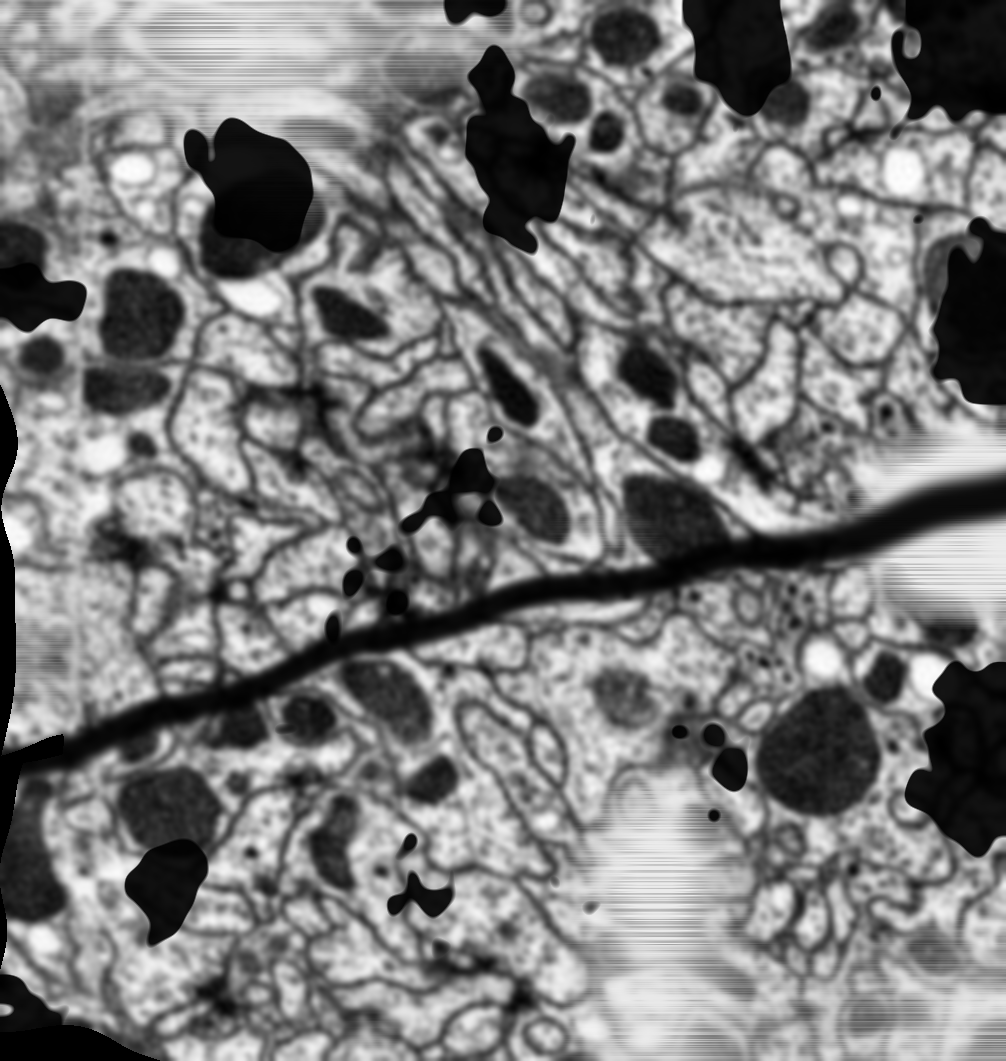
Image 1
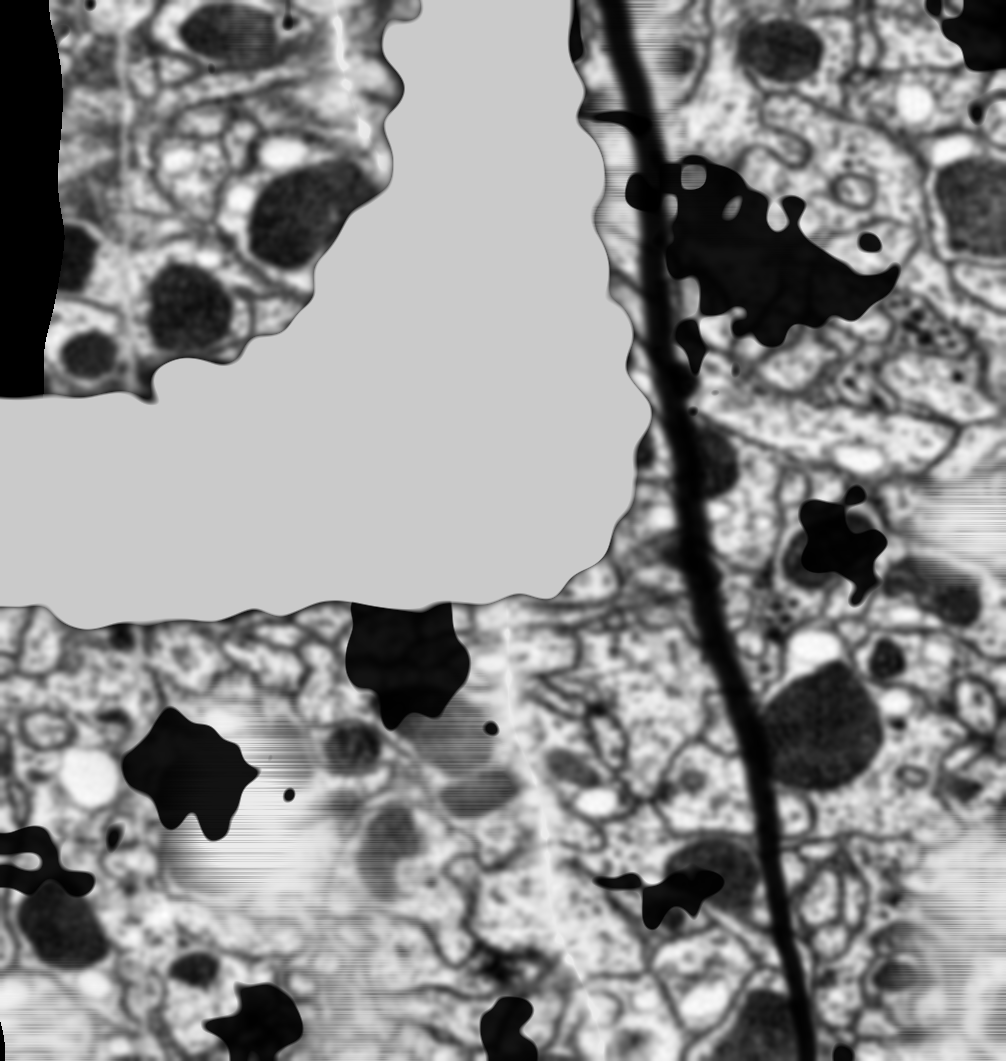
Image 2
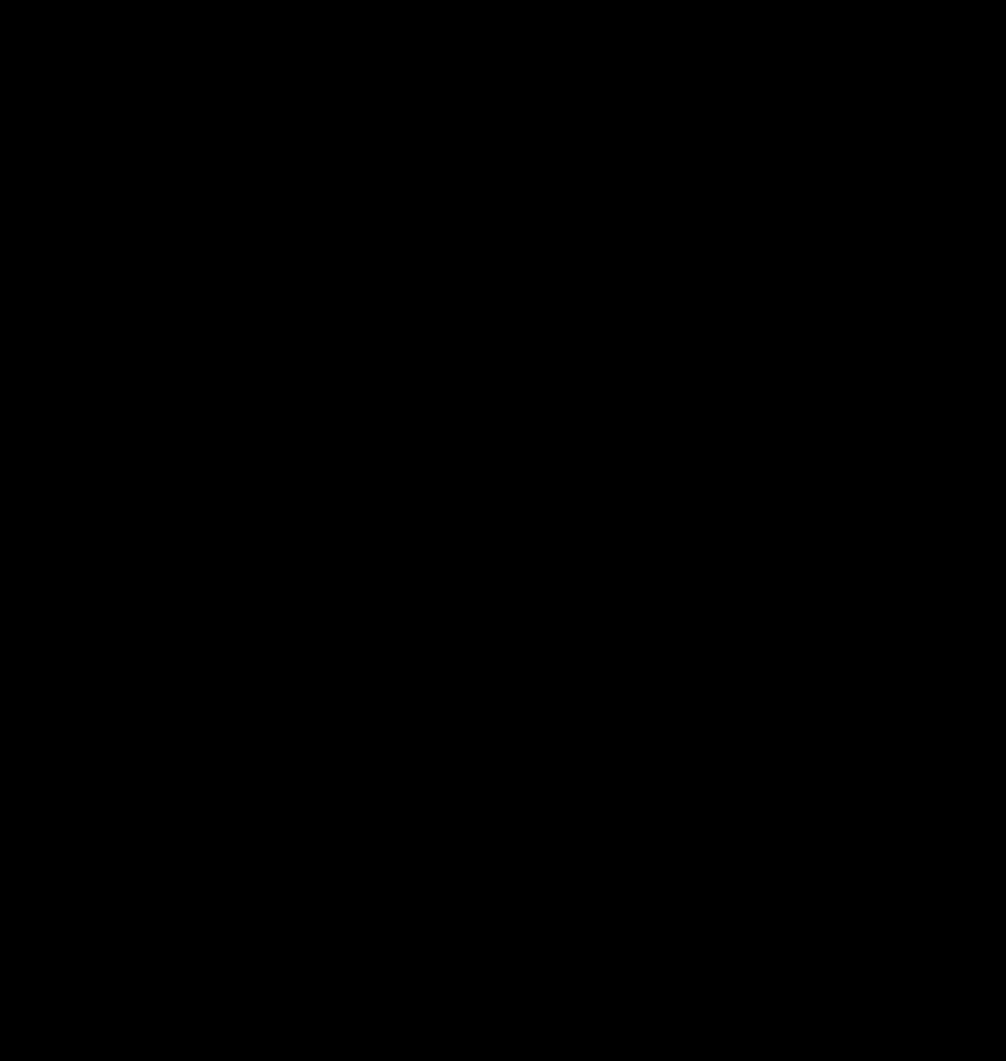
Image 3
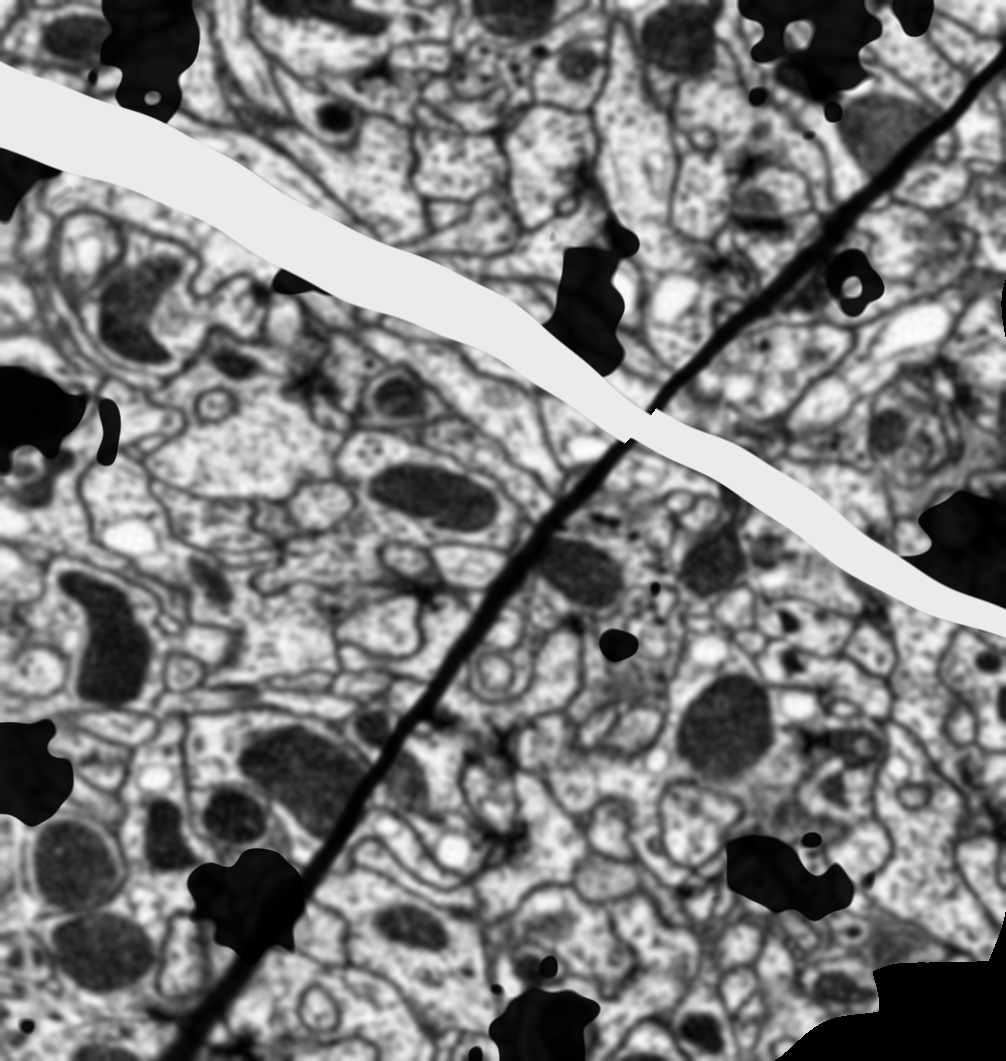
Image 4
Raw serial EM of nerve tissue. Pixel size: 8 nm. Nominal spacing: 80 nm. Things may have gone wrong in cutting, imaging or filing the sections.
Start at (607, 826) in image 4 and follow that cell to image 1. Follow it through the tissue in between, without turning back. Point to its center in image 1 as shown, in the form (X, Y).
(745, 807)

